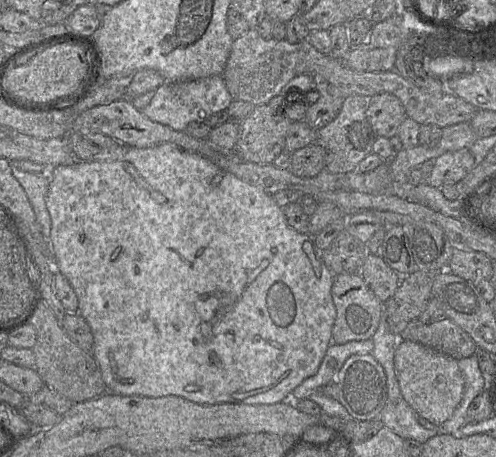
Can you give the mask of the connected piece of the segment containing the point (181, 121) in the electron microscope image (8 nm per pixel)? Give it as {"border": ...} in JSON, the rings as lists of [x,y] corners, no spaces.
{"border":[[[214,75],[191,81],[163,83],[155,90],[150,103],[141,112],[153,122],[183,132],[189,123],[203,121],[226,110],[232,100],[222,76]]]}

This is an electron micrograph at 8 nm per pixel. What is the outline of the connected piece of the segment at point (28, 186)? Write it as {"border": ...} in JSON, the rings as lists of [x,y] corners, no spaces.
{"border":[[[12,165],[11,170],[13,176],[24,189],[30,204],[36,215],[37,222],[41,227],[42,235],[45,241],[50,245],[52,252],[52,244],[50,239],[51,218],[46,207],[46,196],[50,184],[50,172],[47,173],[31,173],[19,170]]]}

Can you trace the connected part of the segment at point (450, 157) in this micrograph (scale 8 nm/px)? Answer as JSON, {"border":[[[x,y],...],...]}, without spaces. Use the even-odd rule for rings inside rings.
{"border":[[[469,148],[446,152],[435,159],[435,165],[426,182],[441,188],[444,184],[456,184],[474,167],[475,159]]]}

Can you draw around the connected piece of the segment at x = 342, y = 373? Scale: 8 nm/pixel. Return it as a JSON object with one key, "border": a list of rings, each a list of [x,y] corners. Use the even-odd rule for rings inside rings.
{"border":[[[372,353],[353,354],[333,378],[321,387],[321,392],[341,403],[352,419],[378,419],[387,402],[387,378],[383,367]]]}

